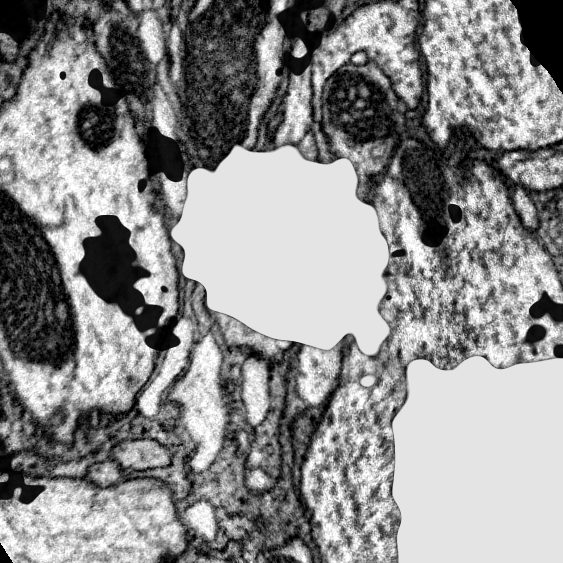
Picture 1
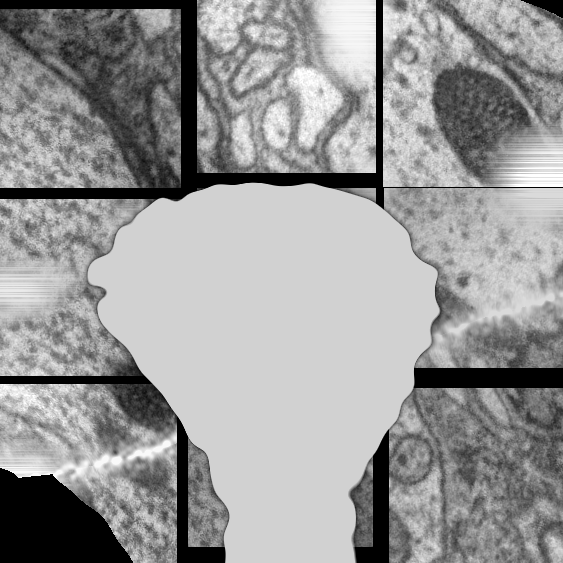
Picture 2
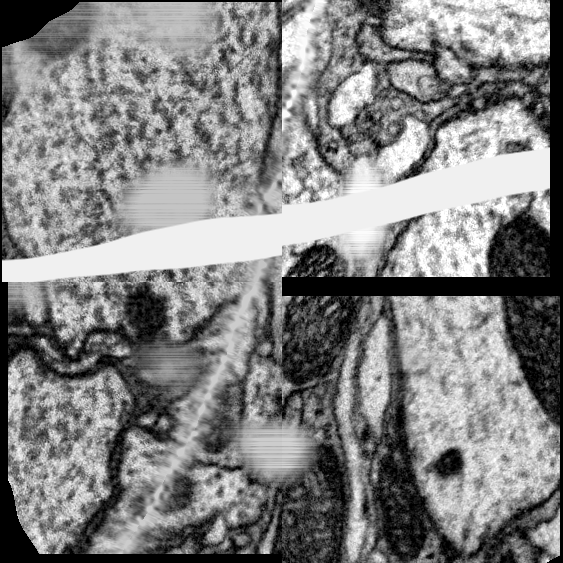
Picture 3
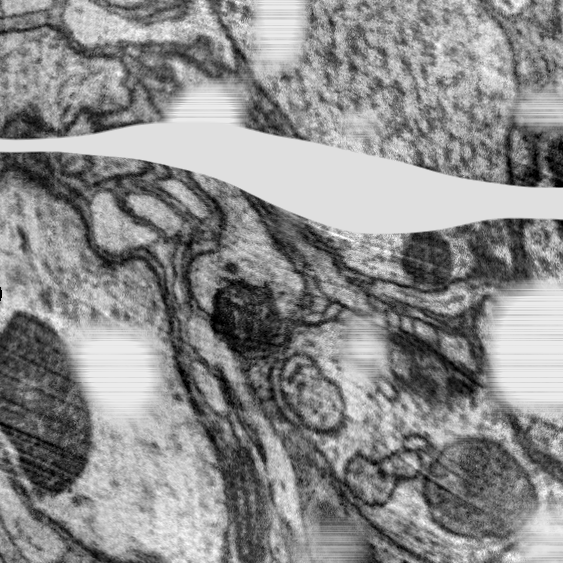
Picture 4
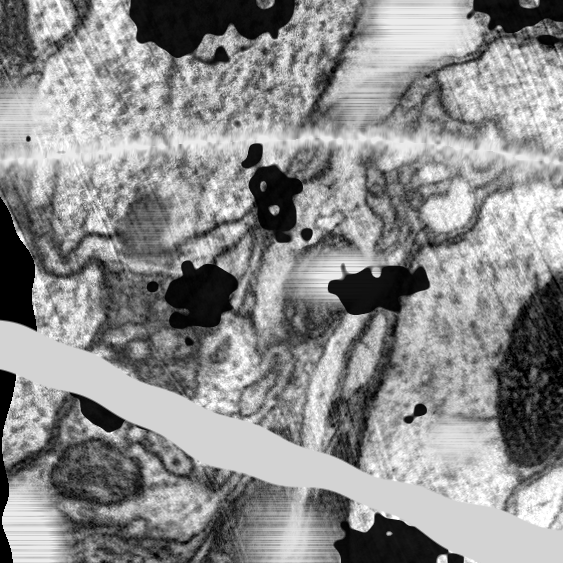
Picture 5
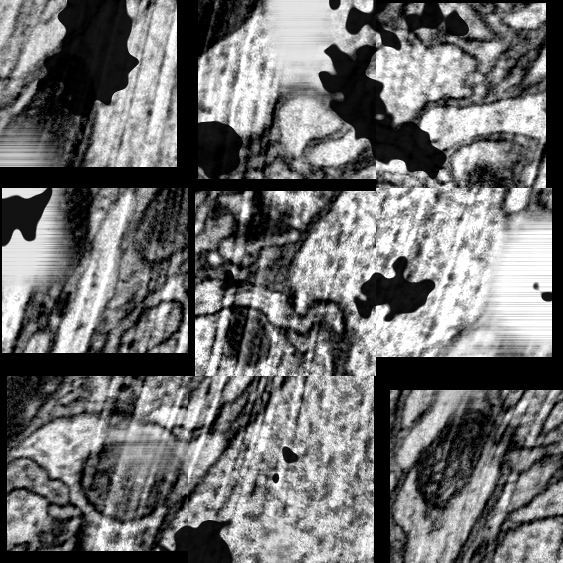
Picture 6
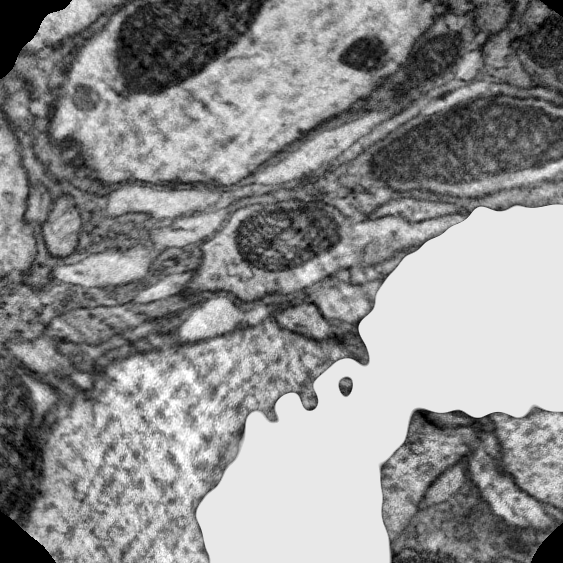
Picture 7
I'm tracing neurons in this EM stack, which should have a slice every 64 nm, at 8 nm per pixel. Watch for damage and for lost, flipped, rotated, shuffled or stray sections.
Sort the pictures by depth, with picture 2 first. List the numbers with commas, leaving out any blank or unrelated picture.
2, 4, 6, 5, 3, 7, 1

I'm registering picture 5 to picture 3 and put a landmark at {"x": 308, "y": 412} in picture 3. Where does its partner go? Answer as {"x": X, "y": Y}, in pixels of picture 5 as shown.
{"x": 289, "y": 375}

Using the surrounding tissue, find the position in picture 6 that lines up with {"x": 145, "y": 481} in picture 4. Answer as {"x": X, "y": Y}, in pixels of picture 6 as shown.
{"x": 138, "y": 84}

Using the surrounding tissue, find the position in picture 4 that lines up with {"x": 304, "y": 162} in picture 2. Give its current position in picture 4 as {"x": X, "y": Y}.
{"x": 173, "y": 253}

